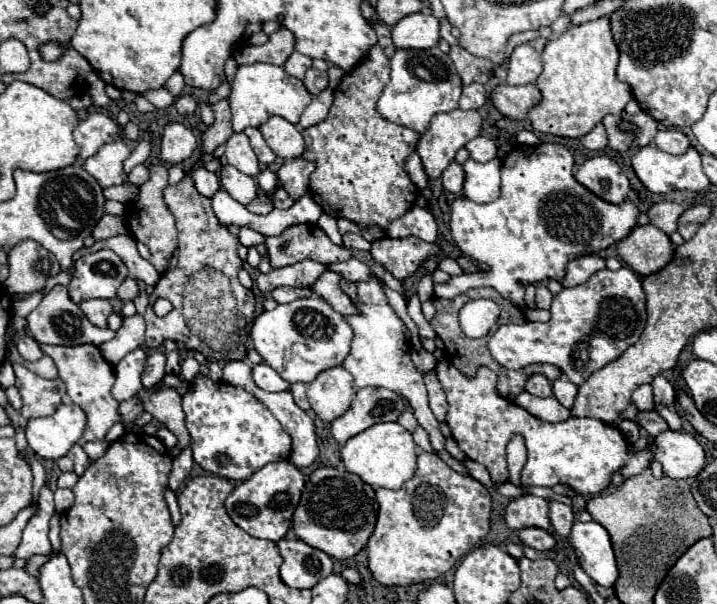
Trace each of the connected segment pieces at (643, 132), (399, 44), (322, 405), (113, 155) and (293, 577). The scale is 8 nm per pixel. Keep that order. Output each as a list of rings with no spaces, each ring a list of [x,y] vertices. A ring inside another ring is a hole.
[[[627,112],[617,116],[609,114],[603,118],[603,126],[609,136],[609,146],[619,152],[629,150],[631,146],[643,148],[651,144],[657,132],[657,120],[645,112],[639,112],[635,116]]]
[[[415,12],[401,18],[393,26],[391,34],[395,48],[433,48],[439,42],[439,20],[433,14]]]
[[[337,366],[337,368],[323,370],[309,384],[307,398],[313,412],[323,422],[333,422],[335,418],[347,412],[351,400],[355,398],[355,392],[357,390],[353,386],[353,376],[343,366]]]
[[[121,140],[109,142],[109,144],[103,144],[97,154],[87,158],[83,168],[99,182],[101,188],[123,184],[125,182],[123,160],[129,154],[131,154],[131,150],[127,148],[125,142],[121,142]]]
[[[279,540],[277,542],[283,566],[281,580],[291,588],[313,588],[319,580],[333,572],[333,560],[329,554],[311,548],[303,540]]]

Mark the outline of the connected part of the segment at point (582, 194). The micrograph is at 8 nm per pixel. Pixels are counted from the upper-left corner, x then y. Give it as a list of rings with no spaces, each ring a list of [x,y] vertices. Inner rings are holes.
[[[543,142],[539,146],[513,146],[513,150],[501,162],[501,196],[489,204],[475,204],[465,196],[459,196],[451,204],[451,234],[457,242],[459,250],[473,258],[477,264],[487,264],[487,272],[465,274],[463,280],[451,280],[449,284],[437,284],[433,288],[435,296],[441,298],[455,298],[457,294],[467,292],[469,288],[477,286],[491,286],[503,298],[511,300],[511,304],[521,308],[521,288],[541,282],[541,280],[563,280],[567,272],[567,262],[595,254],[601,250],[601,240],[611,234],[617,218],[623,214],[625,204],[613,204],[589,188],[579,184],[573,176],[575,158],[573,154],[559,142]]]

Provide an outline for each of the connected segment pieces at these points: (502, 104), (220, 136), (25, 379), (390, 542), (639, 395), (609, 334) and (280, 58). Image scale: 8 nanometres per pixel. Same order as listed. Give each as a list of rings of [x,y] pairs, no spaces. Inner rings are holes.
[[[535,84],[527,86],[497,86],[491,94],[491,100],[495,108],[511,118],[511,120],[523,120],[527,118],[529,110],[541,102],[541,92]]]
[[[227,98],[225,100],[219,100],[211,108],[215,112],[215,120],[203,132],[203,138],[201,138],[201,154],[213,152],[219,144],[225,144],[227,138],[233,134],[233,130],[231,130],[231,112],[229,112]]]
[[[13,364],[13,370],[17,376],[15,386],[19,388],[21,398],[25,400],[25,418],[31,420],[53,414],[65,396],[63,380],[45,380],[21,364]]]
[[[421,452],[417,458],[415,476],[409,482],[405,482],[401,490],[377,488],[375,494],[379,502],[379,516],[375,532],[367,542],[369,570],[373,578],[387,588],[421,584],[425,580],[435,580],[447,574],[491,530],[489,516],[493,500],[489,490],[475,478],[459,474],[453,468],[449,468],[437,454]]]
[[[641,384],[641,386],[635,390],[633,400],[635,400],[635,404],[637,404],[639,410],[643,410],[643,412],[653,410],[653,392],[651,392],[651,384]]]
[[[623,266],[619,270],[599,270],[595,272],[585,284],[579,284],[575,288],[563,288],[559,294],[555,294],[551,304],[551,320],[549,322],[525,322],[521,326],[517,324],[505,324],[499,326],[497,332],[489,340],[489,352],[491,356],[503,364],[509,370],[521,370],[527,364],[533,362],[547,362],[561,368],[561,372],[573,382],[583,384],[595,370],[603,368],[607,362],[617,360],[631,344],[635,344],[645,328],[647,312],[645,312],[645,294],[641,288],[641,280],[637,274]]]
[[[279,28],[277,32],[273,32],[269,36],[267,44],[261,46],[241,46],[233,58],[237,60],[237,64],[255,64],[255,62],[269,62],[269,64],[277,64],[283,66],[285,60],[291,56],[291,52],[295,50],[295,36],[291,30],[287,28]]]

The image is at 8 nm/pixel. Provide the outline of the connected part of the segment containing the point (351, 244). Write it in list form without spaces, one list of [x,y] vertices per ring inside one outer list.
[[[346,233],[342,236],[343,244],[348,248],[357,248],[361,251],[370,251],[372,244],[369,244],[363,236],[355,233]]]

